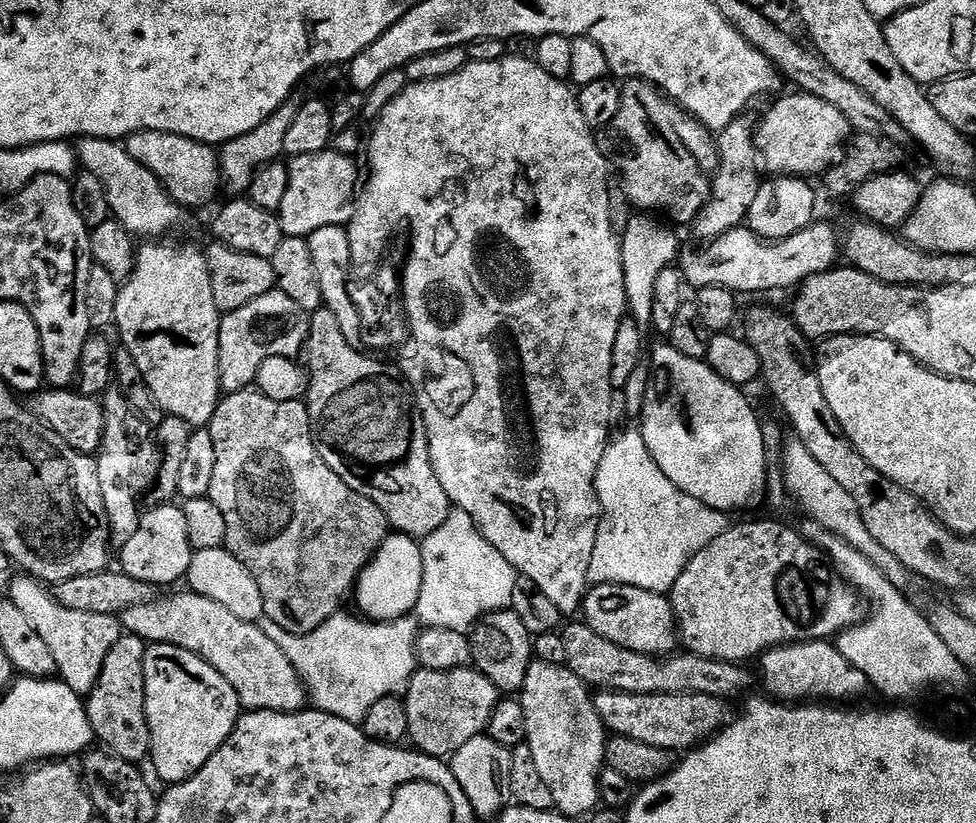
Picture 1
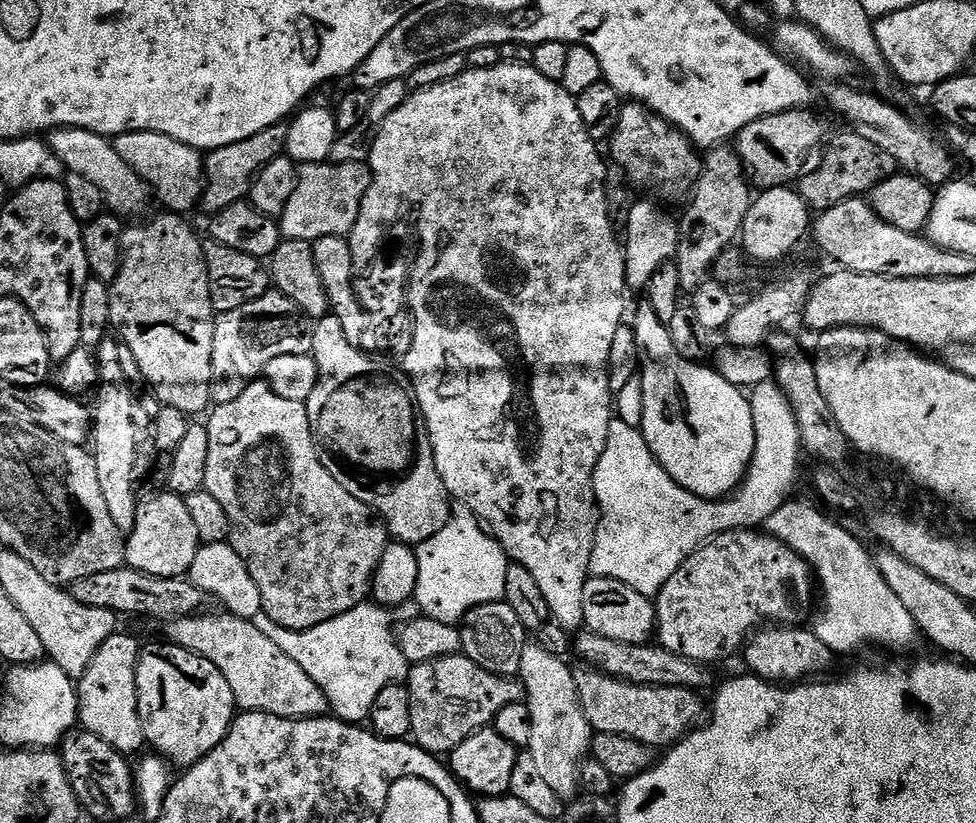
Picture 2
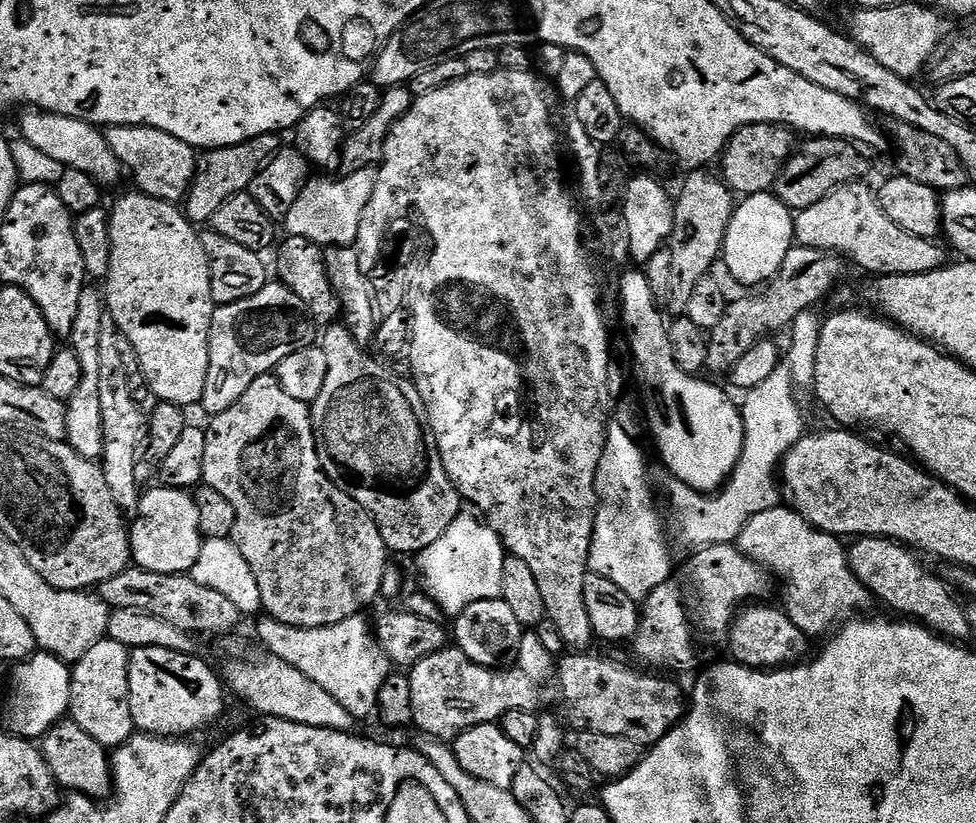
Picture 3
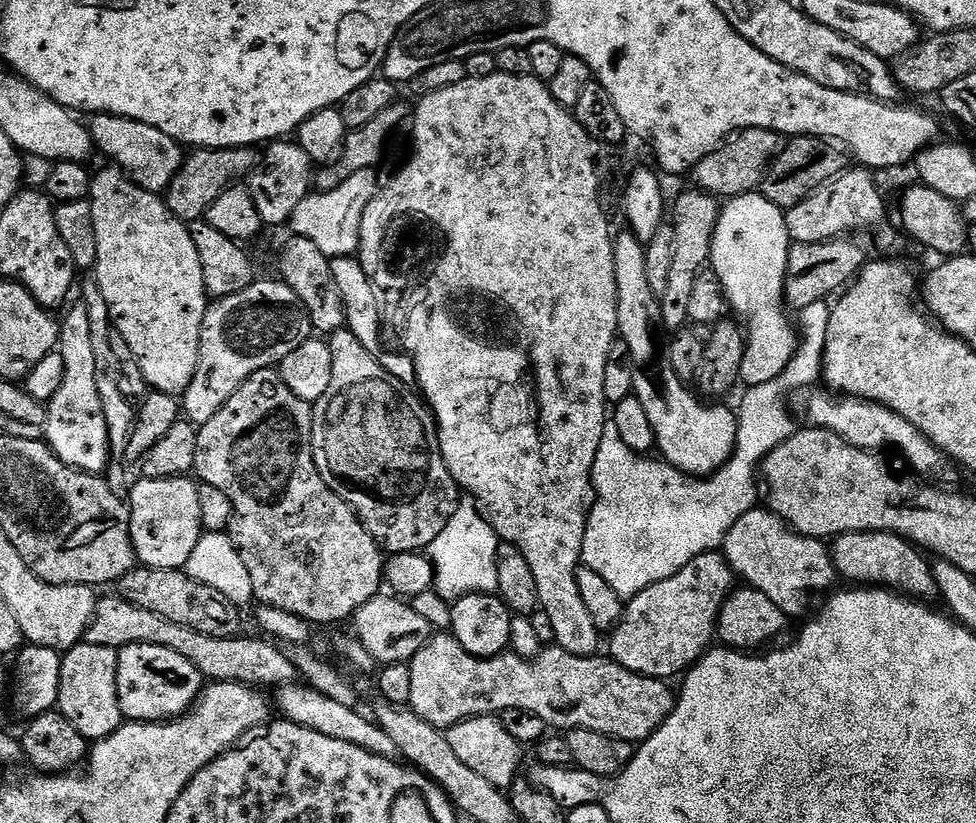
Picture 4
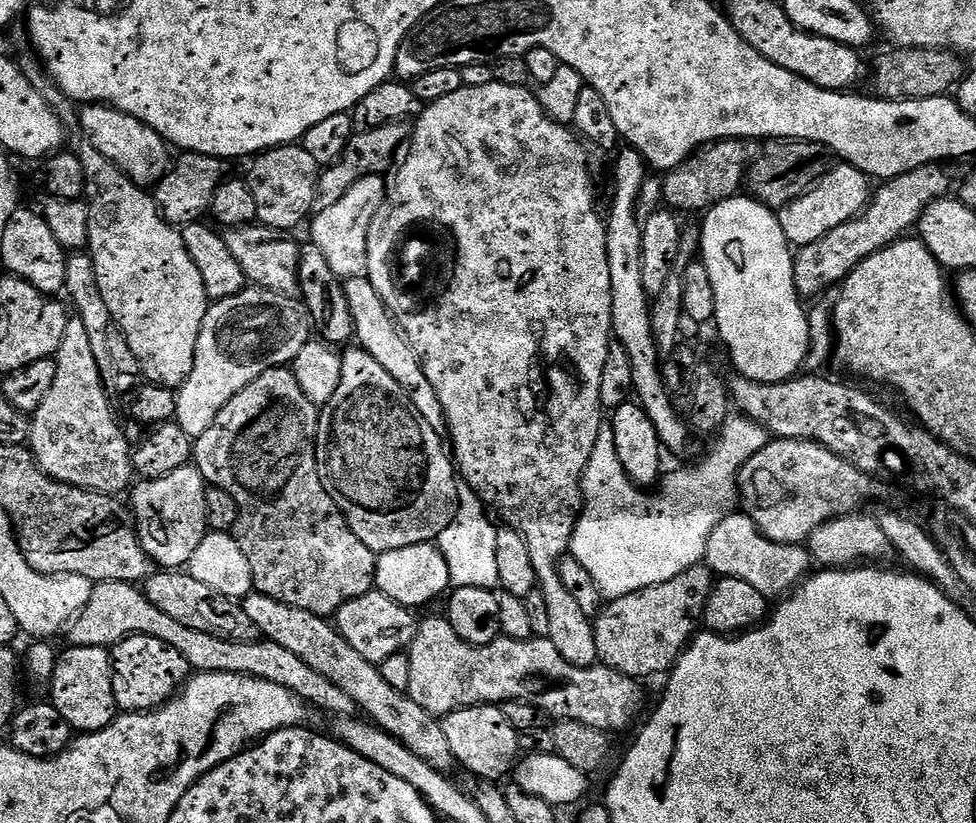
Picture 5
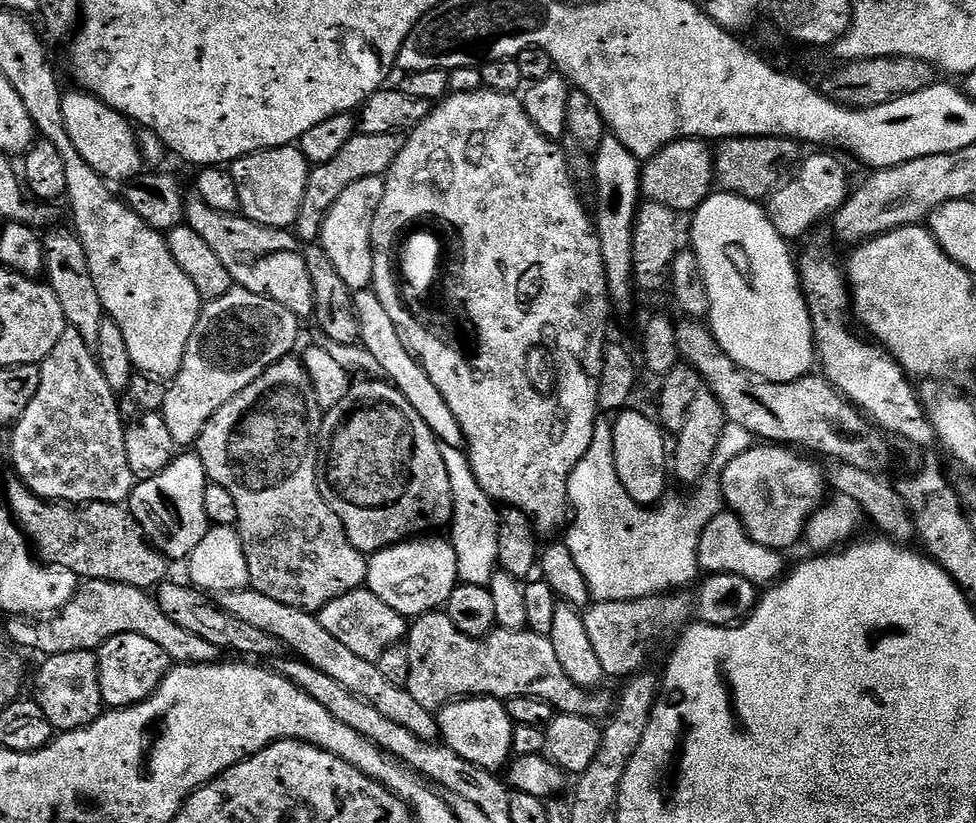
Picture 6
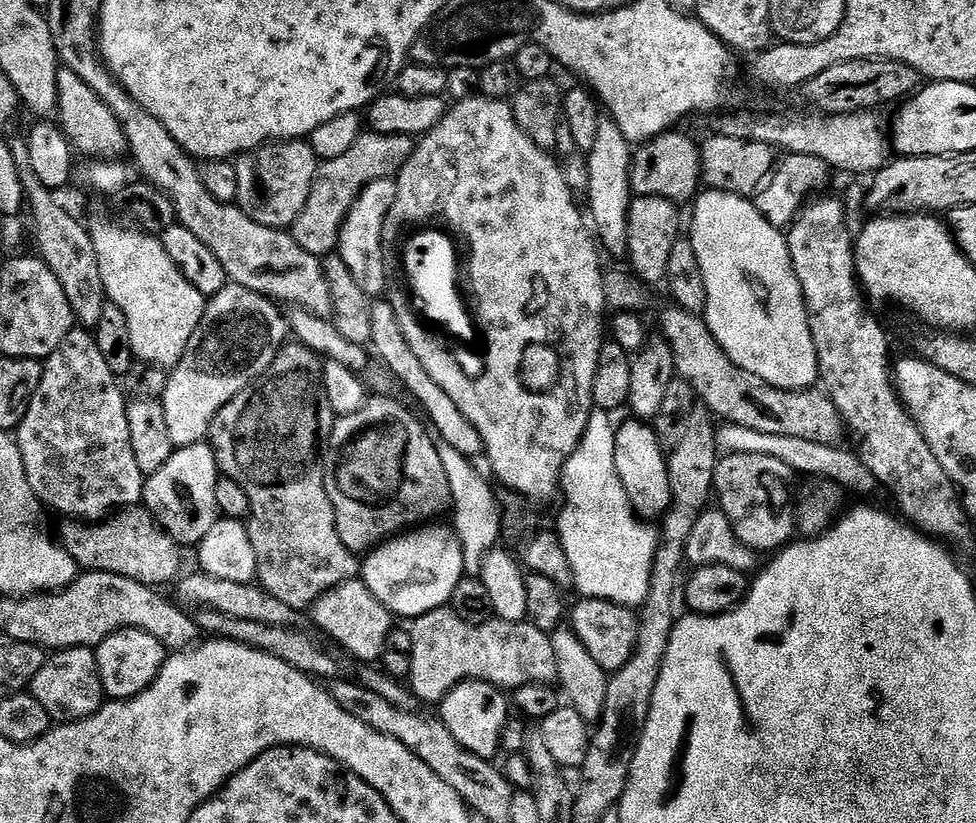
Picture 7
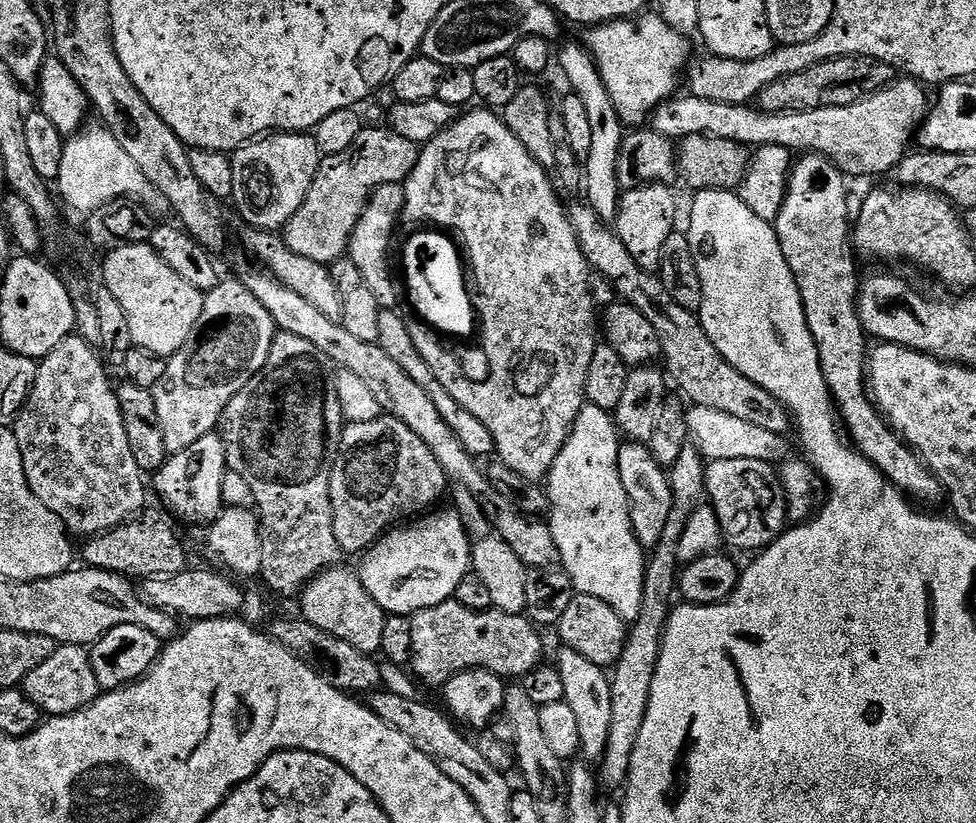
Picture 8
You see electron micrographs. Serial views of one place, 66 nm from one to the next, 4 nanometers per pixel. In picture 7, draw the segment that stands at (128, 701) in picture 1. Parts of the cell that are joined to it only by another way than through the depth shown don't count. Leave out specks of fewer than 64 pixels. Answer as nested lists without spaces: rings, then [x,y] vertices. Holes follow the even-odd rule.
[[[66,648],[53,656],[56,657],[45,662],[42,670],[38,670],[38,674],[32,679],[30,694],[57,725],[90,718],[106,703],[95,651],[90,648]]]

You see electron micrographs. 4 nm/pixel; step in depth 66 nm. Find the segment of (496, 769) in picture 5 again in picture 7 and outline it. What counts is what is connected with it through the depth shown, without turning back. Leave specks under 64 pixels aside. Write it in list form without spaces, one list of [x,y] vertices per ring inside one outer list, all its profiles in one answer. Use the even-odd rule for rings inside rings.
[[[467,680],[459,684],[454,691],[449,692],[447,698],[440,701],[438,705],[438,719],[446,726],[446,730],[450,730],[450,734],[454,734],[454,738],[458,738],[458,743],[466,746],[466,750],[470,750],[470,754],[478,754],[478,758],[483,760],[495,761],[497,759],[496,755],[501,755],[502,752],[504,727],[510,719],[508,708],[510,712],[509,697],[501,689],[481,680]]]

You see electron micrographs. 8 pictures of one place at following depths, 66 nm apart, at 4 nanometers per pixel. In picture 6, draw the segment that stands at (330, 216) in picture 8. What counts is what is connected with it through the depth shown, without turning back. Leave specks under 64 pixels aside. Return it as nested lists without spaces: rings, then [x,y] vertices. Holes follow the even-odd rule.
[[[392,133],[384,134],[354,134],[342,146],[342,150],[330,162],[317,164],[311,169],[308,176],[308,189],[304,208],[300,211],[300,219],[294,225],[294,231],[301,241],[319,241],[320,228],[324,225],[324,217],[336,203],[344,189],[364,176],[384,176],[391,169],[392,164],[402,154],[405,137]]]

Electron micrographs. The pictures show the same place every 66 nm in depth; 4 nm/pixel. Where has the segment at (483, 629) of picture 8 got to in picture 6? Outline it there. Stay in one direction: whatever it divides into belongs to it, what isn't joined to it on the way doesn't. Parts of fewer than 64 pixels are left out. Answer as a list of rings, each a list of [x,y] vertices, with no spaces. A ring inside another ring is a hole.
[[[447,611],[426,612],[411,621],[406,637],[410,650],[410,678],[407,690],[414,694],[421,706],[437,713],[454,700],[463,700],[469,696],[492,696],[496,700],[507,701],[512,696],[533,696],[545,700],[560,714],[574,714],[589,718],[600,718],[609,711],[610,700],[604,696],[595,696],[595,691],[580,688],[562,670],[562,662],[558,662],[558,654],[554,654],[551,639],[529,630],[506,629],[497,627],[488,636],[467,636],[454,626]]]

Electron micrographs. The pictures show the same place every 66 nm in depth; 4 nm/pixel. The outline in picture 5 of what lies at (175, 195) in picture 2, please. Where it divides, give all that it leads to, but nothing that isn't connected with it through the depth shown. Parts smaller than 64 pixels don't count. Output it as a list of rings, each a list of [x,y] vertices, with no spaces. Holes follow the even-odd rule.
[[[89,104],[79,110],[80,128],[84,131],[85,138],[92,143],[91,151],[102,154],[105,160],[121,168],[134,183],[141,186],[155,186],[168,174],[170,145],[150,126],[106,104]]]

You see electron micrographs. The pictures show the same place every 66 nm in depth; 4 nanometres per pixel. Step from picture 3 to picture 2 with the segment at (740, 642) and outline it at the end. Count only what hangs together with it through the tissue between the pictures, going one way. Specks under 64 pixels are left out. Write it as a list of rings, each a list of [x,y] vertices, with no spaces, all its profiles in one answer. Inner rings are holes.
[[[768,626],[763,630],[757,631],[742,649],[744,664],[748,667],[745,669],[751,675],[759,676],[760,679],[777,686],[791,686],[807,681],[809,678],[819,677],[816,676],[819,672],[824,672],[831,666],[832,660],[834,660],[834,653],[830,650],[830,646],[826,646],[826,642],[822,642],[822,638],[816,636],[815,631],[808,629],[807,632],[806,629],[807,627],[804,626]]]

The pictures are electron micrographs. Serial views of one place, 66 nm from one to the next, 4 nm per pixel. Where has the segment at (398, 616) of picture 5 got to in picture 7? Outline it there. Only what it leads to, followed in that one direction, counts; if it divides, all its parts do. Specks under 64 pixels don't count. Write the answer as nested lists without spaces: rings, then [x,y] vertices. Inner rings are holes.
[[[363,579],[347,580],[337,588],[322,593],[312,605],[310,615],[313,622],[333,640],[332,644],[341,644],[354,659],[364,660],[360,662],[368,666],[383,661],[386,638],[390,638],[394,631],[394,614],[382,602],[378,602],[374,594],[370,594]]]

